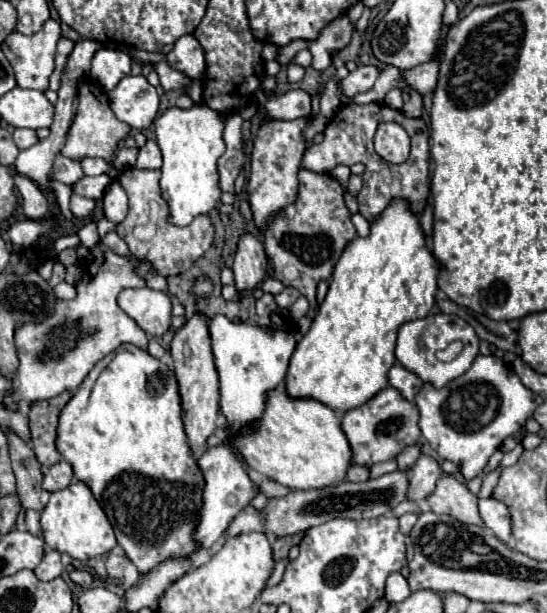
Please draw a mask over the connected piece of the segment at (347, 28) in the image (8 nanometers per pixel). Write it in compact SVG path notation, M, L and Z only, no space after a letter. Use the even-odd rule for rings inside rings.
M341 16L333 22L329 22L323 32L319 34L317 40L311 42L309 50L313 54L313 68L315 70L325 70L331 64L331 54L345 48L353 36L355 28L353 24L347 20L347 16Z

